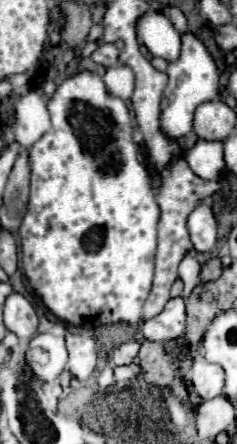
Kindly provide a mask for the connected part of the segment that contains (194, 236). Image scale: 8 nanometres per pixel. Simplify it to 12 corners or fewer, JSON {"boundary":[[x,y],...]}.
{"boundary":[[208,202],[188,216],[196,252],[216,248],[218,222]]}

